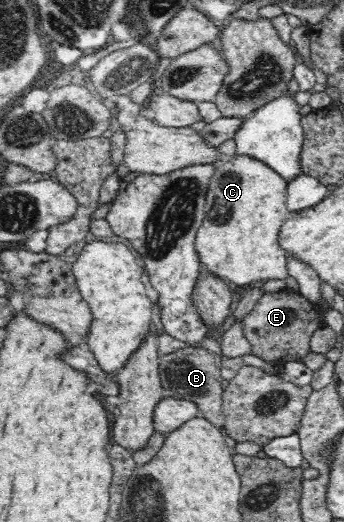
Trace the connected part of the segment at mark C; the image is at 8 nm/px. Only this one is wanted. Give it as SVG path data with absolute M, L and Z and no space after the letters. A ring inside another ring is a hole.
M236 154L215 166L206 194L206 217L195 240L205 271L244 288L290 277L288 257L278 241L289 214L286 185L284 177L249 155Z

